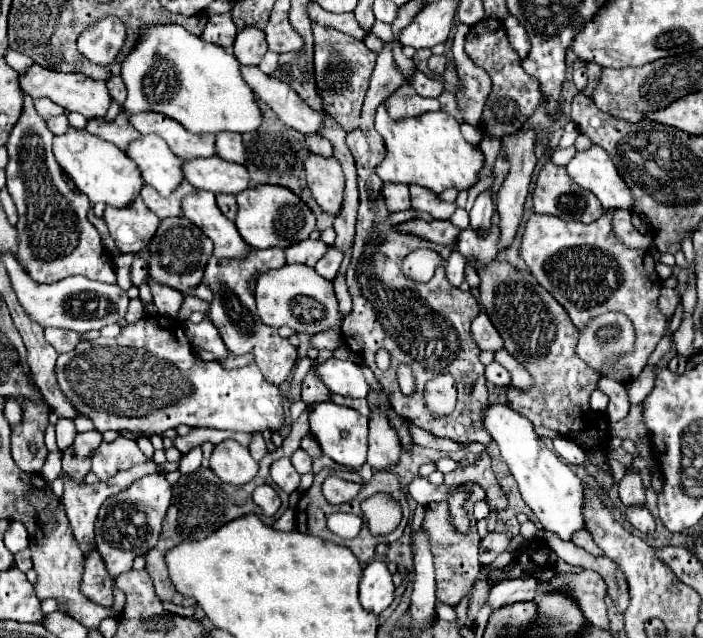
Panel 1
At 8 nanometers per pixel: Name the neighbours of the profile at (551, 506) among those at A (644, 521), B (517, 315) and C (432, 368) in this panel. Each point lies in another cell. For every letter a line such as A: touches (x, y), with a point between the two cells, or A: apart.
A: apart
B: touches (520, 414)
C: touches (483, 423)

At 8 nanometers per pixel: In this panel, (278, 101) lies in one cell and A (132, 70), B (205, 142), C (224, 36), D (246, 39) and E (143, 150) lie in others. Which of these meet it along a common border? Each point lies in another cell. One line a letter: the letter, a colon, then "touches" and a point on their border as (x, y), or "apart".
A: touches (249, 86)
B: apart
C: apart
D: touches (249, 65)
E: apart

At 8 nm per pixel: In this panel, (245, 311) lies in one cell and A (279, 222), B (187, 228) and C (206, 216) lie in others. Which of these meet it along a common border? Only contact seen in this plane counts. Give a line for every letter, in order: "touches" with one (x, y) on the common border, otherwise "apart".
A: touches (268, 248)
B: touches (205, 269)
C: touches (232, 258)

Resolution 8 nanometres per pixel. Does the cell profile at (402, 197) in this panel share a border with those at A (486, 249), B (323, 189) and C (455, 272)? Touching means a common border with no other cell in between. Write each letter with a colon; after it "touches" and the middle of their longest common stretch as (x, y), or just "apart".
A: apart
B: apart
C: apart

